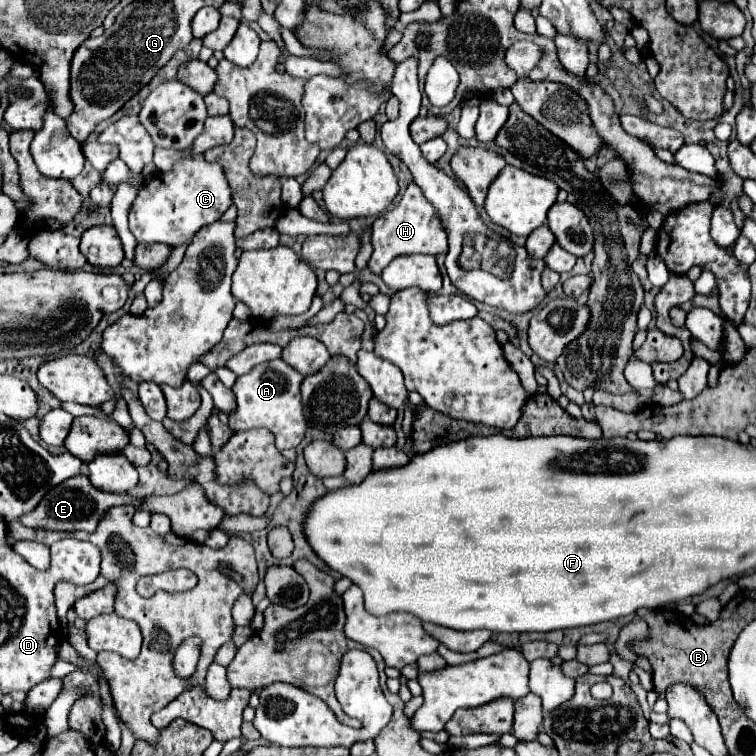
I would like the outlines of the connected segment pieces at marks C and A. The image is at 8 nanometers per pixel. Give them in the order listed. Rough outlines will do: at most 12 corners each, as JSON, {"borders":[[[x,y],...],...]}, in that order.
{"borders":[[[180,160],[138,192],[130,232],[178,248],[232,192],[218,162]],[[284,360],[238,376],[234,432],[268,428],[276,448],[306,432],[304,376]]]}

